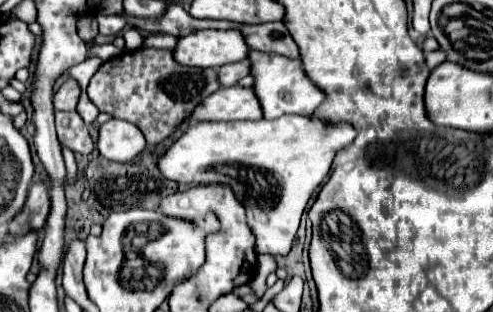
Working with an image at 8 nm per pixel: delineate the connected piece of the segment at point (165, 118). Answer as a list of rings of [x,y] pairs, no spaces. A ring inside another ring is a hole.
[[[139,47],[135,51],[123,51],[115,59],[105,61],[91,77],[87,95],[99,107],[99,111],[137,125],[147,143],[157,145],[173,135],[175,129],[191,117],[195,107],[219,87],[215,67],[199,69],[179,65],[175,57],[171,57],[171,49]]]

